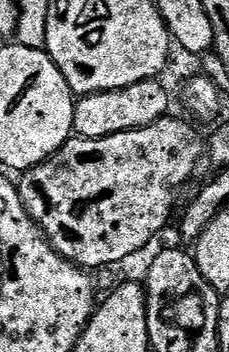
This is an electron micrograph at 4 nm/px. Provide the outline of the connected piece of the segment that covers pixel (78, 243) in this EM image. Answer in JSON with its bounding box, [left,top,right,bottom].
[19,114,207,270]

